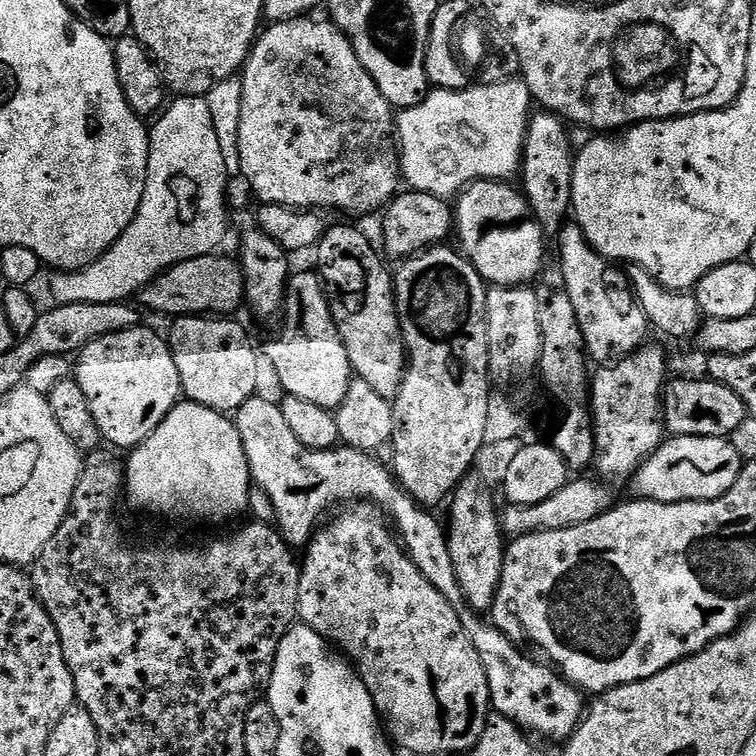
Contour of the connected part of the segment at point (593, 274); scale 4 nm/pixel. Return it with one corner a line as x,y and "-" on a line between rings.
575,222
565,223
558,233
560,239
560,268
566,294
574,305
574,314
582,330
587,359
596,366
608,366
625,360
649,343
650,325
627,275
619,272
603,256
592,249
586,234

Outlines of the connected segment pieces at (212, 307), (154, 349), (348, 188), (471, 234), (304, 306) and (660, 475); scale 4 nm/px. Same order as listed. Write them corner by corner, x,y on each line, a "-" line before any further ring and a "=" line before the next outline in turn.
213,254
202,258
190,258
186,262
178,262
174,267
168,268
158,278
154,278
146,287
138,293
139,307
149,308
152,312
161,312
167,318
178,316
218,316
221,318
231,317
240,308
240,303
245,303
244,275
240,273
239,263
228,256
=
137,326
90,342
80,349
80,361
77,359
74,364
74,379
90,402
101,437
107,443
109,440
113,449
137,448
158,430
166,414
182,400
178,366
174,366
167,339
144,327
=
307,15
272,22
256,37
239,77
240,121
236,124
239,175
260,204
301,210
337,208
356,216
379,213
402,188
394,109
386,102
382,90
378,90
374,78
370,78
366,66
362,66
347,34
331,19
312,19
316,18
=
475,180
454,200
454,230
463,255
471,262
479,276
493,287
521,287
533,283
542,273
546,254
546,233
532,218
527,200
519,187
498,180
=
315,271
312,272
300,272
291,277
288,282
288,290
284,298
284,310
282,313
282,321
284,320
284,329
280,332
280,337
277,340
272,340
268,344
268,356
266,352
266,360
272,363
272,368
276,371
276,380
285,389
283,390
287,395
294,398
302,398
306,402
314,402
314,406
322,406
323,408
331,408
333,410
339,408
340,403
346,398
346,394
350,390
354,379
354,373
352,371
352,363
350,358
346,354
346,346
342,342
342,338
338,334
336,324
332,320
332,311
328,305
328,293
324,290
324,282
320,279
319,275
=
673,436
665,439
658,450
633,474
631,495
641,500
677,504
687,500
716,500
734,486
742,461
731,439

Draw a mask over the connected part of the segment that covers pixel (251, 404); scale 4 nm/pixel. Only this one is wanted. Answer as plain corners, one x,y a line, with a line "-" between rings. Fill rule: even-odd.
251,396
234,414
234,423
246,450
246,462
250,466
255,487
270,498
276,511
275,527
289,548
300,550
307,546
322,521
337,506
349,502
375,504
394,525
395,535
414,566
418,566
434,590
441,592
450,606
456,608
470,642
474,642
474,650
478,650
478,658
482,658
490,686
492,708
533,737
545,736
548,740
567,742
584,718
585,693
569,684
555,667
531,660
515,644
517,641
513,637
501,632
495,623
487,619
484,621
468,605
462,594
462,586
458,586
458,578
454,574
445,525
441,521
439,524
432,514
417,504
415,498
400,487
395,475
376,460
375,455
347,446
337,446
331,452
312,452
304,448
302,442
294,438
290,426
286,426
286,418
282,418
279,403
275,399
263,400
262,396

